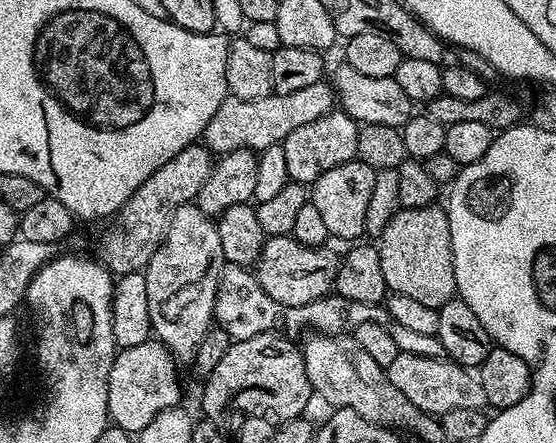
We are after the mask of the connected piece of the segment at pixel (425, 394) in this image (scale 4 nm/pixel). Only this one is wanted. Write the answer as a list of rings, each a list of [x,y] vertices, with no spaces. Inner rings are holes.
[[[400,351],[399,356],[386,369],[389,381],[417,407],[434,417],[449,412],[449,409],[475,409],[482,411],[488,406],[485,392],[478,378],[468,368],[449,358],[418,356]]]

